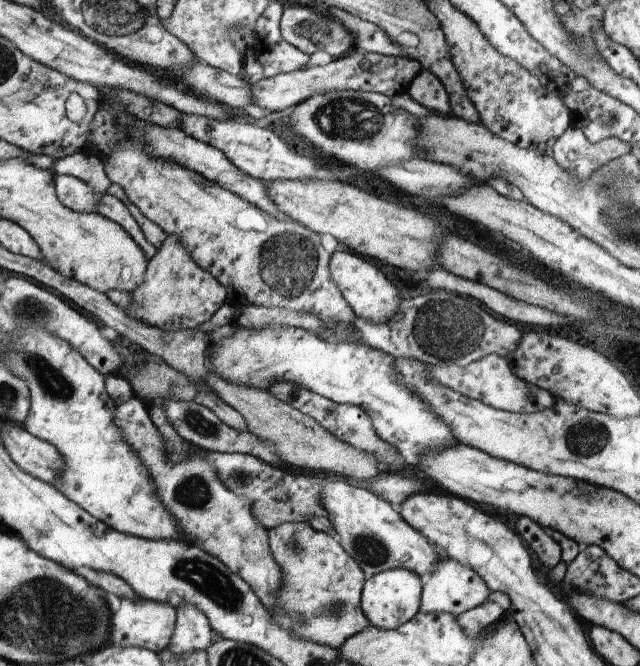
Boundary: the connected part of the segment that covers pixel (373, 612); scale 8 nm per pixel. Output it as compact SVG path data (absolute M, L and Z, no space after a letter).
M390 569L366 580L364 590L361 592L361 609L369 617L370 625L384 630L392 630L409 622L420 610L420 584L417 573L406 569Z

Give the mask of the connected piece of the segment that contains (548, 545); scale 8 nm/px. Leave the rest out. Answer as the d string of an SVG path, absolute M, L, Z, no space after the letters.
M519 516L516 528L522 540L534 549L539 562L548 569L554 569L562 560L562 547L549 535L549 532L527 516Z

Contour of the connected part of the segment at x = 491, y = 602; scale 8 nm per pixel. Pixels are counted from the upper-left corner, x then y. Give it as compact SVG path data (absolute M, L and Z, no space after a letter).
M491 592L489 599L482 606L466 611L460 616L461 627L476 638L486 627L504 618L511 608L510 598L506 592Z

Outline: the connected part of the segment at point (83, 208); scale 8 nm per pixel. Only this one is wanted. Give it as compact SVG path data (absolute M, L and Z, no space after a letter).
M55 176L54 188L58 200L66 206L78 212L94 212L98 204L98 196L90 186L86 186L76 176Z

